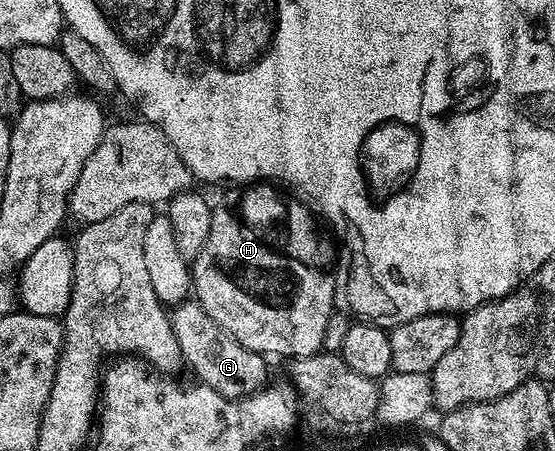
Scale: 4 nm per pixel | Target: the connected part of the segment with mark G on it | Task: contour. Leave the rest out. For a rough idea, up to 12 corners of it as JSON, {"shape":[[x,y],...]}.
{"shape":[[195,299],[170,313],[185,366],[218,395],[264,388],[265,354]]}

